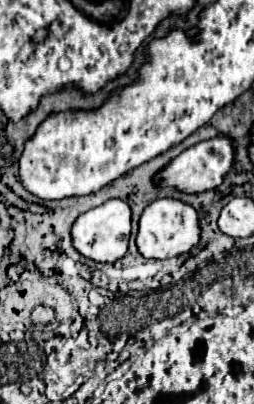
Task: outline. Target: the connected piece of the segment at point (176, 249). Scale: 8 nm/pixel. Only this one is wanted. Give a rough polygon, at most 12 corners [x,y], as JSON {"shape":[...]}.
{"shape":[[178,199],[150,203],[136,247],[146,259],[190,251],[198,213]]}

